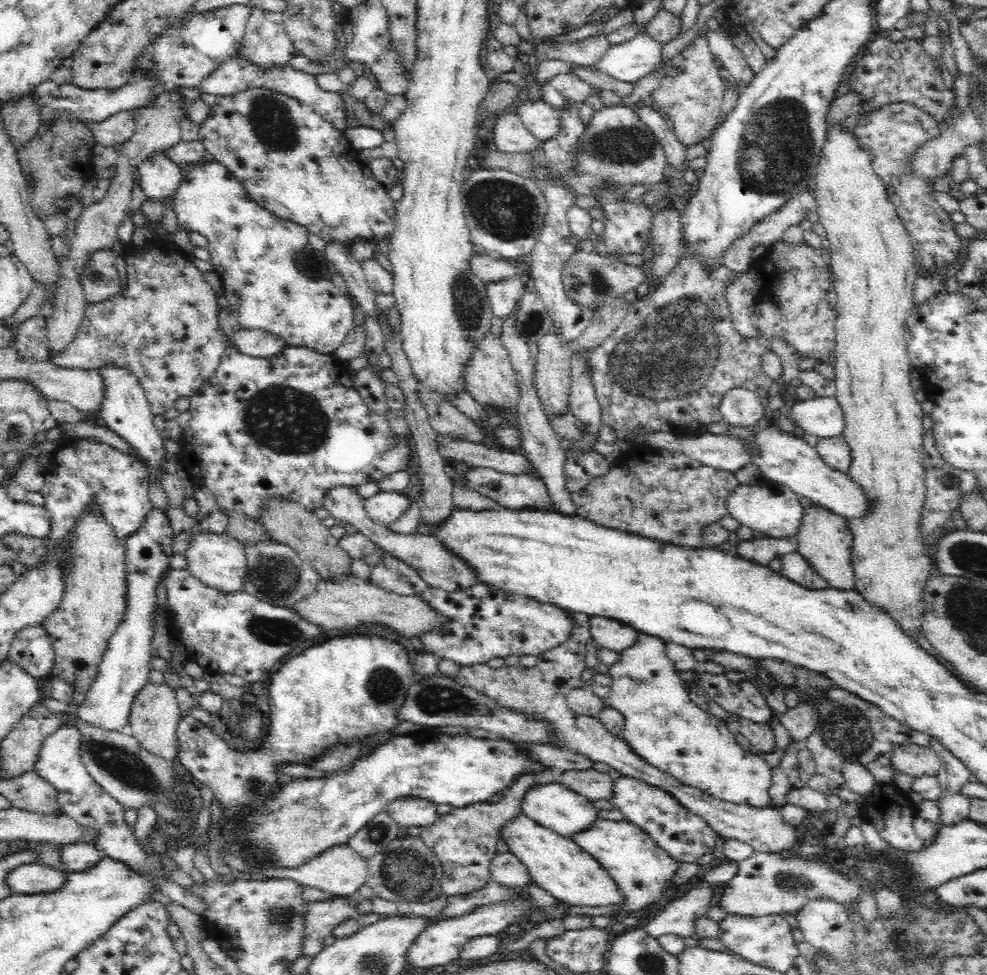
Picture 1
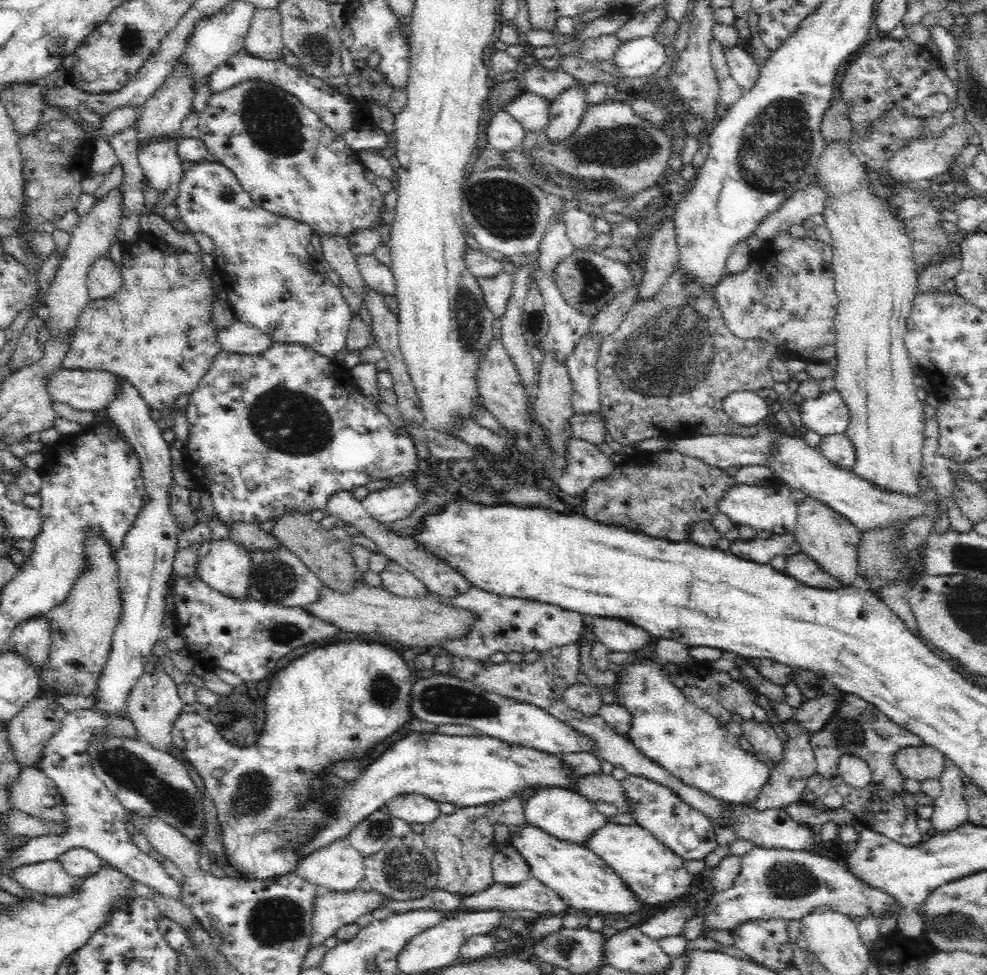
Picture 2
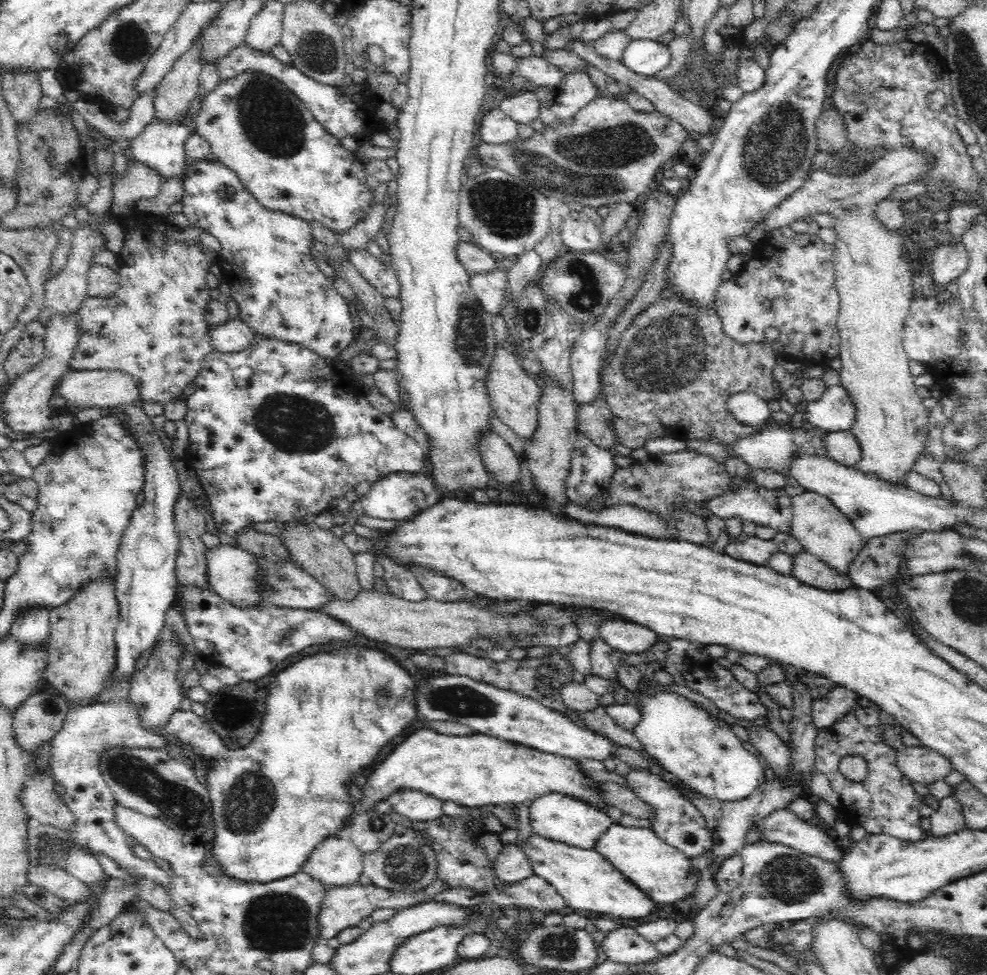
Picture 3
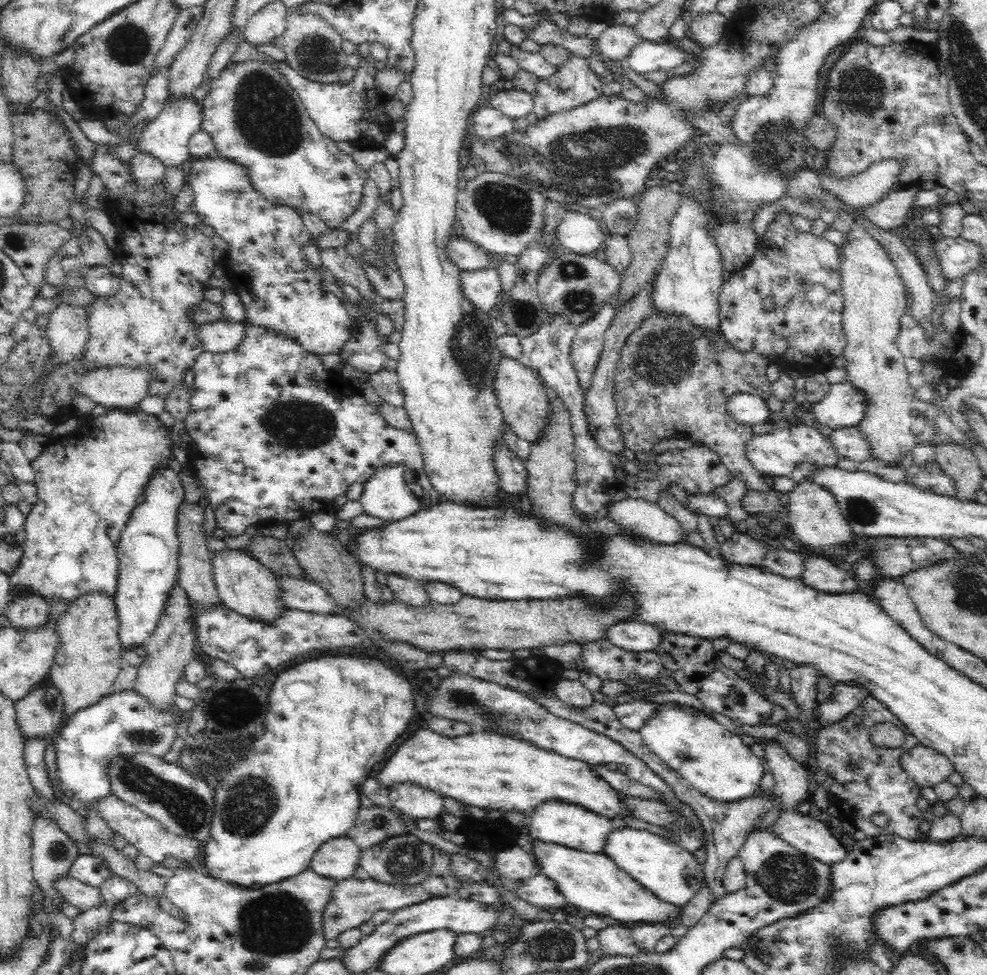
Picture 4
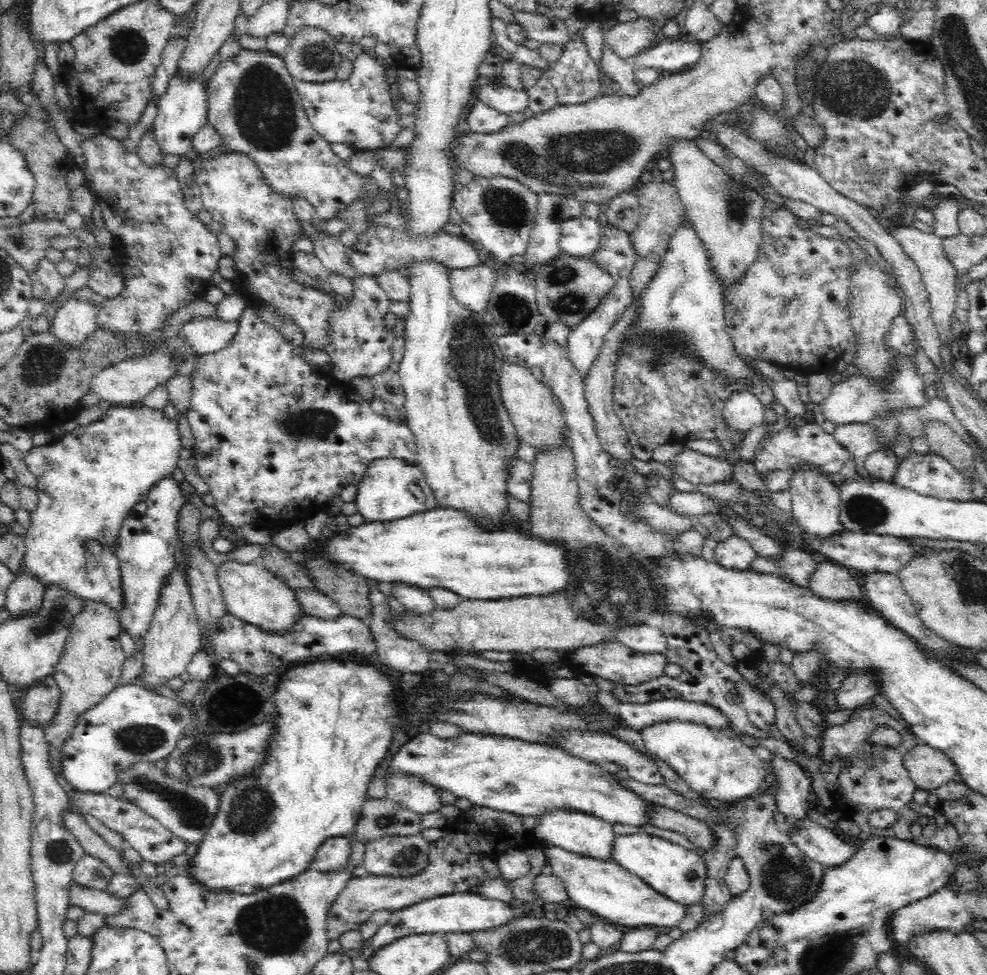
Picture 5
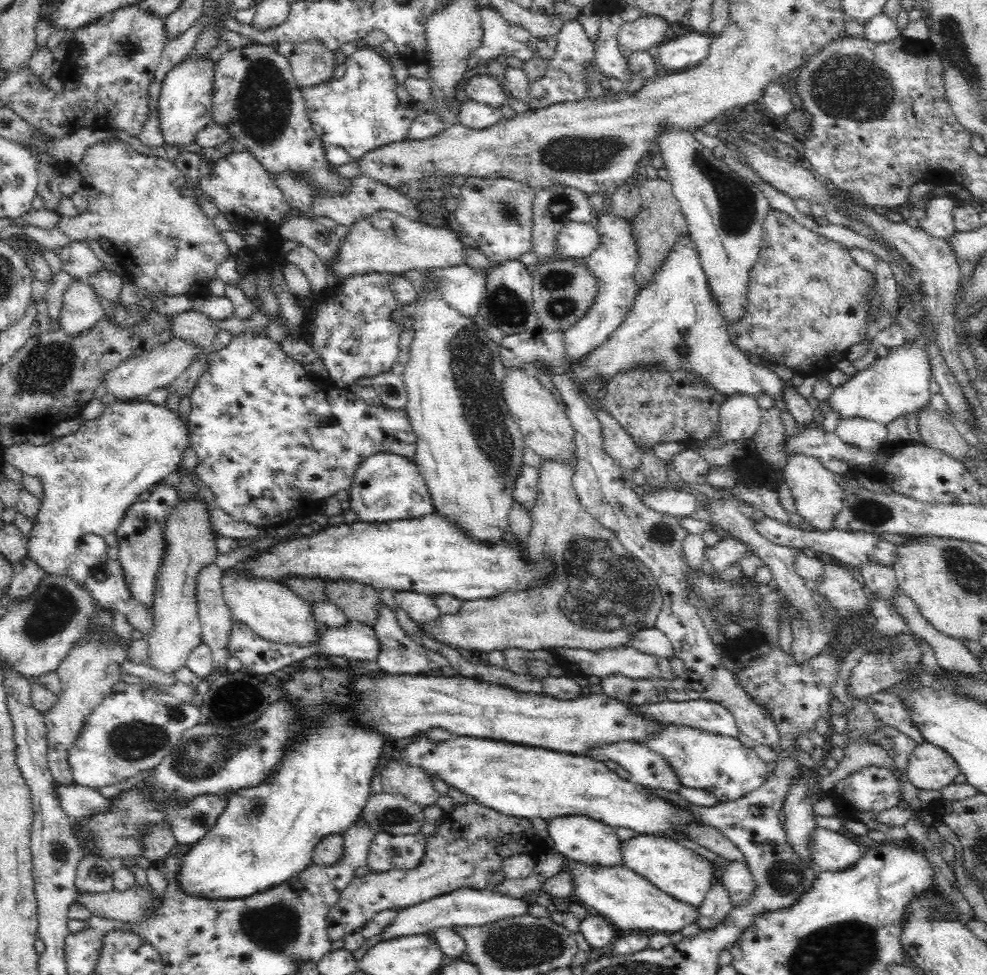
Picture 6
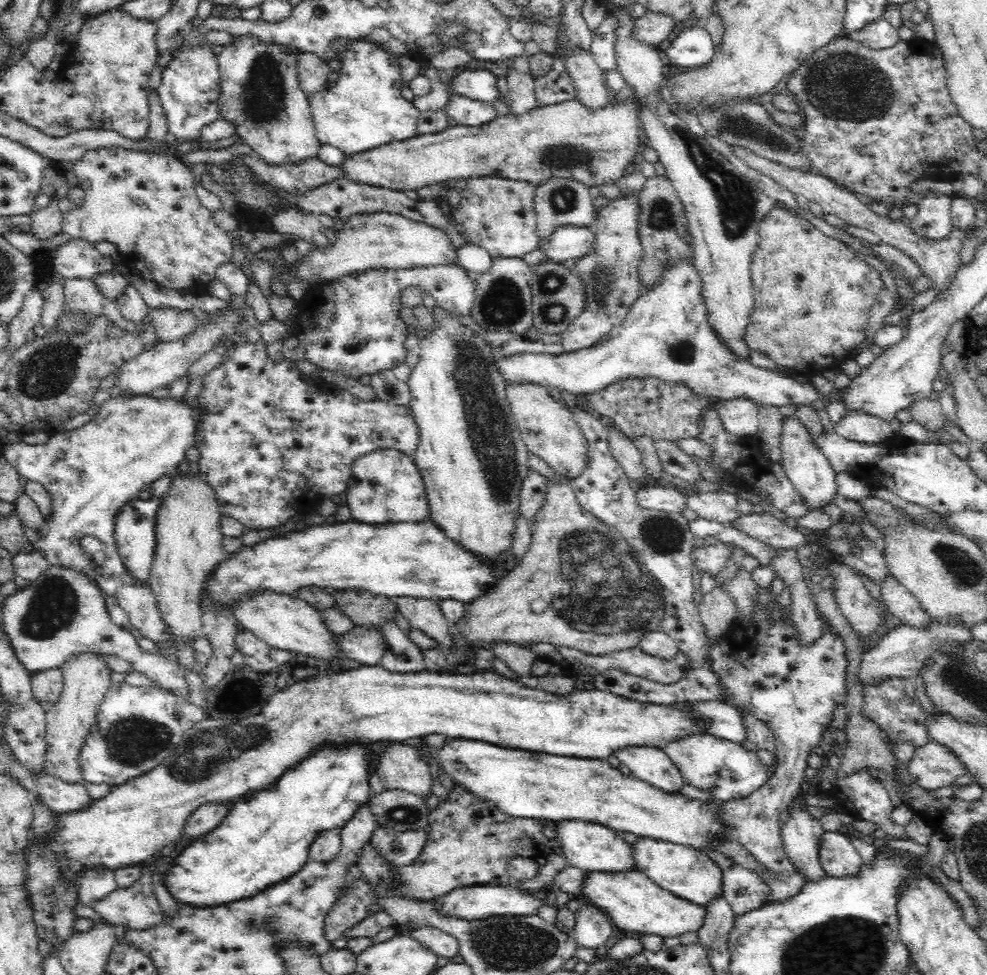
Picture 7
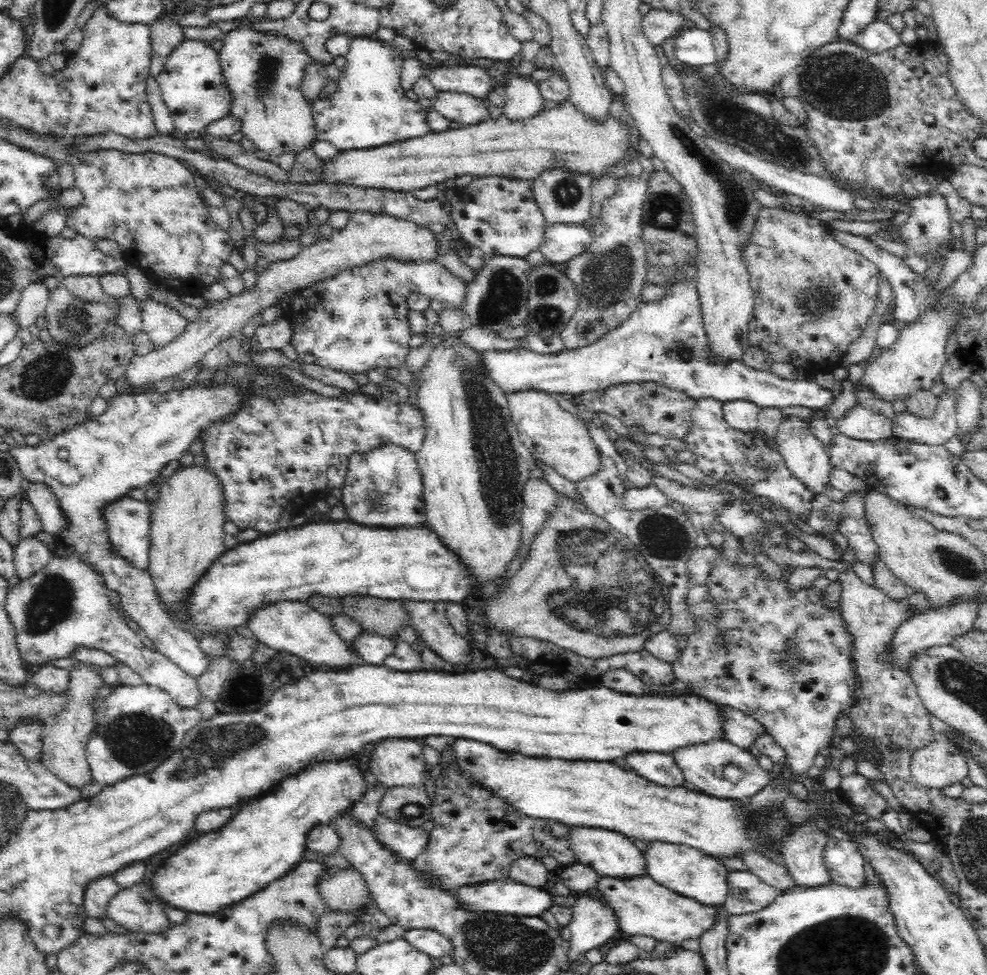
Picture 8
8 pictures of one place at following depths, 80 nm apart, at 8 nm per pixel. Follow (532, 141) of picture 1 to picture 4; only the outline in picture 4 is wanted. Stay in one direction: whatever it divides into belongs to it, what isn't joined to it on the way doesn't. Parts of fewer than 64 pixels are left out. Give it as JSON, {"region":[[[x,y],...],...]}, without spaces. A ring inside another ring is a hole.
{"region":[[[489,105],[479,108],[473,120],[476,137],[480,139],[492,141],[515,132],[513,122]]]}

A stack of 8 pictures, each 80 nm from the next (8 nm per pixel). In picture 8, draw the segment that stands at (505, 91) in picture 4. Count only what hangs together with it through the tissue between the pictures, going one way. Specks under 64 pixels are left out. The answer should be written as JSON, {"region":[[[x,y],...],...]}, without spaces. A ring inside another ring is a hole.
{"region":[[[478,65],[441,66],[424,74],[439,92],[459,92],[484,100],[494,90],[494,79]]]}

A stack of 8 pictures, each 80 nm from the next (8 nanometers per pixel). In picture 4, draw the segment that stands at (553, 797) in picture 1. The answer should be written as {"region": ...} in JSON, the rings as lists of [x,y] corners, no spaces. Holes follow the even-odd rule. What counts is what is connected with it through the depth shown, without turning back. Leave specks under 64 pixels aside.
{"region":[[[555,798],[546,799],[534,810],[531,810],[528,821],[529,835],[532,839],[558,843],[589,853],[602,853],[606,837],[613,829],[608,817],[596,814],[593,810],[588,810],[573,802],[564,802]]]}

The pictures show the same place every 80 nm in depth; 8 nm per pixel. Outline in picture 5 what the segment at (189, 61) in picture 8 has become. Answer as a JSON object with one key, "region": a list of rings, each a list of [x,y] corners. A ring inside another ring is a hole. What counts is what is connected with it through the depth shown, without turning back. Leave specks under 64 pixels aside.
{"region":[[[177,77],[170,81],[164,96],[160,98],[157,116],[150,129],[152,141],[158,144],[158,150],[163,157],[181,157],[192,154],[194,134],[197,134],[208,122],[208,104],[206,88],[201,85],[201,78],[196,78],[186,84]]]}

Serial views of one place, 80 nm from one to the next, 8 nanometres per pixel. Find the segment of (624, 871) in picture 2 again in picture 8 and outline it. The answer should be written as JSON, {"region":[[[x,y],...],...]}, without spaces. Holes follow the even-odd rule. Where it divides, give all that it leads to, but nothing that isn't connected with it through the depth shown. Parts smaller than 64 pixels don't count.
{"region":[[[662,841],[648,842],[646,850],[642,850],[641,855],[645,862],[645,872],[657,884],[706,906],[715,907],[724,904],[728,888],[726,878],[730,870],[719,859],[686,845]]]}

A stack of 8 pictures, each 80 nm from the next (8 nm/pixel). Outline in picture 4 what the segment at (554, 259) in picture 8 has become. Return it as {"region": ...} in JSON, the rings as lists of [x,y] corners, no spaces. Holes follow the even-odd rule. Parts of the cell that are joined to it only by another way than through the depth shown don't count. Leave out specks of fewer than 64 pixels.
{"region":[[[568,210],[556,226],[556,236],[563,251],[586,256],[601,253],[606,233],[591,216]]]}

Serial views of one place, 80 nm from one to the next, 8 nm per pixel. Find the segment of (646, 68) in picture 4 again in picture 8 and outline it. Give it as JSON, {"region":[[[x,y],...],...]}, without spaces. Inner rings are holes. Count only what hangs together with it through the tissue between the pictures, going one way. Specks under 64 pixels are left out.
{"region":[[[700,27],[684,29],[674,39],[674,56],[681,67],[708,70],[717,62],[709,31]]]}

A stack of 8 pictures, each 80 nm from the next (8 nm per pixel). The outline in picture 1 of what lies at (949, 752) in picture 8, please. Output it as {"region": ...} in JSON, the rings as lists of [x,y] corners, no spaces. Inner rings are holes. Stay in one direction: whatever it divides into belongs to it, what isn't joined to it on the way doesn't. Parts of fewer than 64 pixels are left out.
{"region":[[[898,744],[892,749],[890,762],[893,768],[913,777],[936,775],[940,766],[940,759],[932,748],[916,744]]]}

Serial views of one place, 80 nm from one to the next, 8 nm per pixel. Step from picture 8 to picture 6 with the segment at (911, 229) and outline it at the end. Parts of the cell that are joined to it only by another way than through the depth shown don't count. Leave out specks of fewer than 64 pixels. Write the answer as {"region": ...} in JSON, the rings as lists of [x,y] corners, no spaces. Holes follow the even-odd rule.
{"region":[[[933,198],[926,202],[923,207],[926,216],[919,220],[919,227],[928,234],[947,239],[956,234],[954,224],[954,208],[956,204],[950,198]]]}

